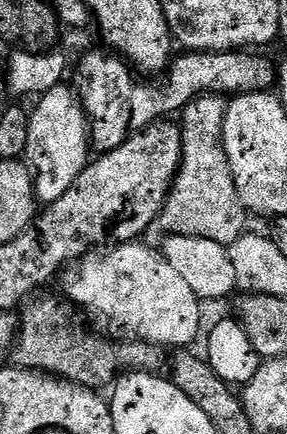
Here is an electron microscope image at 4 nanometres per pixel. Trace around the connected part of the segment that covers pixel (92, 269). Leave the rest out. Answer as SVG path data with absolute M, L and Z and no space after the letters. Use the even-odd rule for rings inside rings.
M141 242L120 243L111 249L103 256L97 254L98 251L88 251L78 261L68 265L59 278L64 292L62 295L78 307L96 310L101 317L116 322L140 342L154 342L164 348L190 347L190 342L199 334L201 299L195 295L193 288L189 288L189 283L170 266L169 260L165 260L158 249L150 250Z

